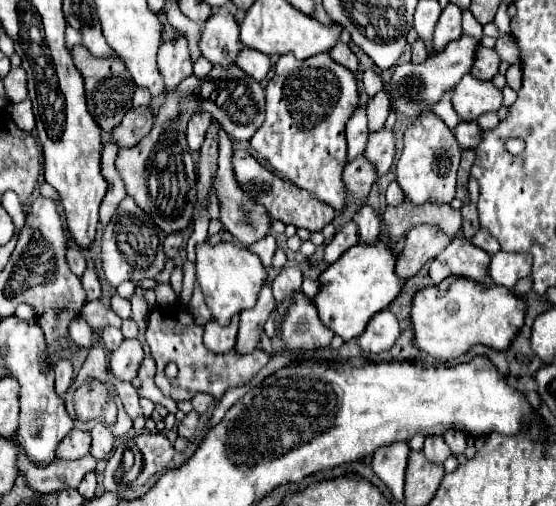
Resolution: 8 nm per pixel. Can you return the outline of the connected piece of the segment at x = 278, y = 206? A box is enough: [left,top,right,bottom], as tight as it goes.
[233,151,335,231]

